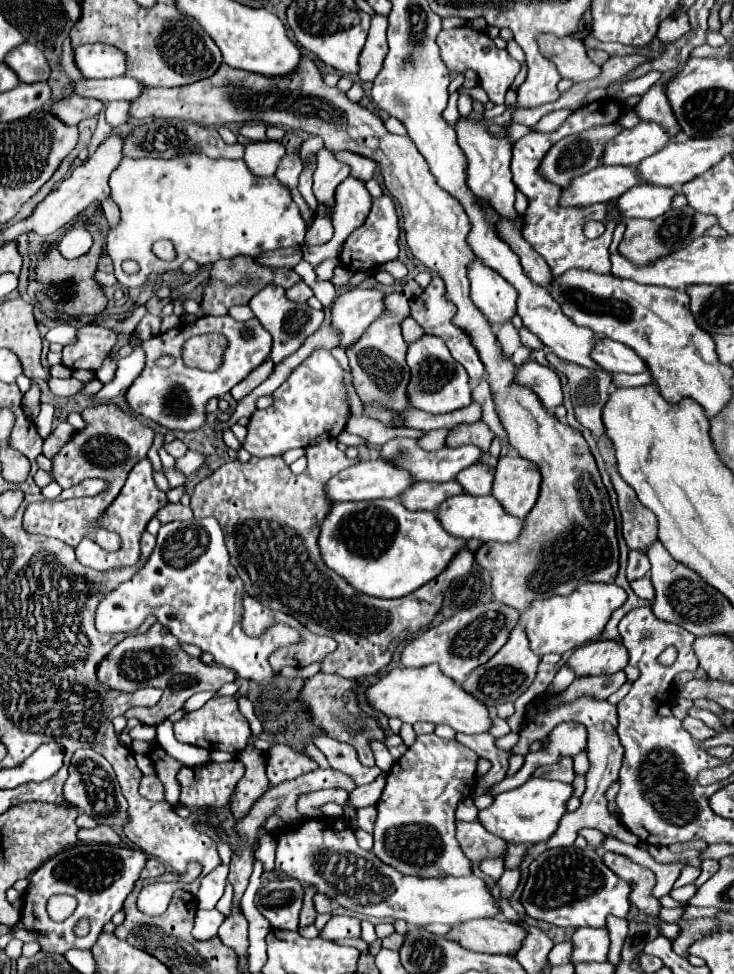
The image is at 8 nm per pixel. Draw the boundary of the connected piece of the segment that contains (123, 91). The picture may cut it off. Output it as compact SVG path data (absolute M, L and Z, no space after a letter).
M119 76L109 80L81 80L81 82L75 82L73 88L81 96L93 96L103 102L111 102L111 100L133 102L145 90L145 86L131 76Z

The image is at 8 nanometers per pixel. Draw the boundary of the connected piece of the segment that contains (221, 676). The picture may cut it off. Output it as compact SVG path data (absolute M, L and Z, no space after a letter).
M153 624L147 632L127 636L123 642L119 642L99 664L97 678L103 684L109 684L111 688L133 692L135 688L143 686L155 686L163 690L161 700L153 707L134 707L125 712L125 718L139 718L143 724L159 724L165 718L169 718L173 712L177 712L183 702L197 694L197 692L217 692L223 684L233 680L233 672L219 666L219 664L203 664L199 658L191 658L181 650L181 644L175 640L169 628L163 628L161 624Z

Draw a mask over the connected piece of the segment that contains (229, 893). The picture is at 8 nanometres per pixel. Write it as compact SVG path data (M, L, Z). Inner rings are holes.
M227 884L227 888L225 888L225 894L223 894L215 908L219 910L223 916L229 916L229 914L233 912L235 904L233 904L233 888L231 888L231 884Z

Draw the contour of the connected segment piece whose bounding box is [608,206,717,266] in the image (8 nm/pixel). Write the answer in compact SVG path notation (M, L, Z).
M685 206L683 210L669 210L667 214L659 216L653 220L647 219L623 219L615 210L609 211L609 219L618 223L627 224L625 236L619 244L619 254L625 256L627 260L631 260L635 266L645 266L651 264L663 256L669 256L671 252L685 248L689 242L693 242L695 238L703 236L707 228L711 228L713 224L717 224L715 216L707 216L707 214L699 214L695 212L691 206Z

